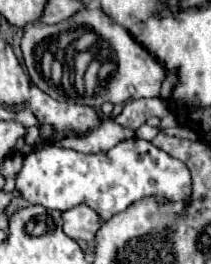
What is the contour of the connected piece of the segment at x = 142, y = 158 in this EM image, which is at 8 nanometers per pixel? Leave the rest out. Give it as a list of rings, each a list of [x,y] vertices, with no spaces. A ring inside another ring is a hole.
[[[139,137],[125,139],[107,153],[77,153],[61,147],[45,147],[25,157],[23,169],[17,173],[17,185],[21,195],[47,209],[69,211],[81,203],[93,207],[103,221],[115,213],[127,209],[131,203],[143,197],[157,197],[159,201],[185,201],[191,191],[189,169],[179,159],[169,157],[153,143]]]

